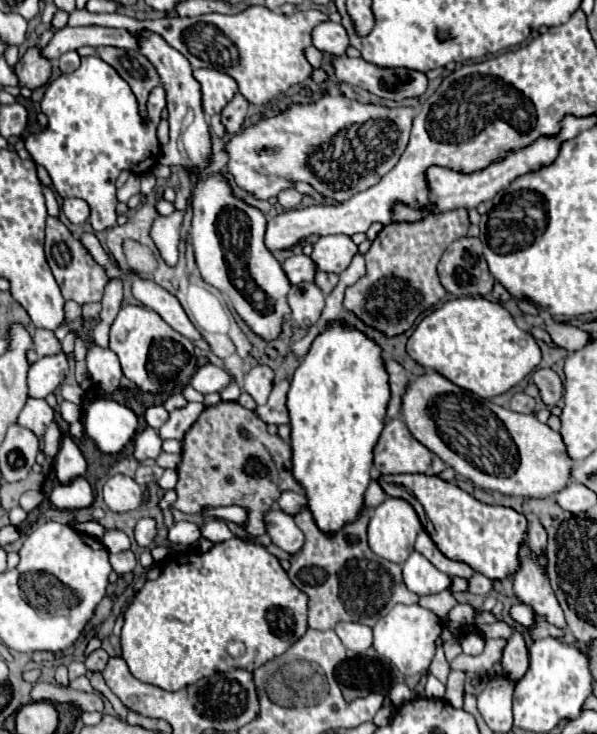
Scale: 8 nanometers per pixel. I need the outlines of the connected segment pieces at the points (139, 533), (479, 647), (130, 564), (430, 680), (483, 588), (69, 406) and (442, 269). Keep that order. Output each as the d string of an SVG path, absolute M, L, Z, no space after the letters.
M141 519L135 527L135 541L141 547L149 547L155 537L155 521L153 519Z
M465 633L459 643L463 647L463 653L469 653L469 655L475 655L475 651L477 655L481 655L482 650L485 649L485 639L477 633Z
M133 551L111 553L111 567L113 567L113 569L115 569L117 573L119 573L119 575L123 575L123 573L129 573L129 571L133 571L135 563L137 563L137 559L135 559Z
M427 673L425 695L427 695L429 699L441 699L441 697L443 697L443 693L445 693L445 687L443 687L443 683L441 683L437 677L433 677L431 673Z
M475 573L469 579L469 591L475 595L487 595L487 593L491 593L491 589L493 589L493 581L481 573Z
M64 400L60 404L59 412L66 422L72 424L74 422L80 421L82 408L79 405Z
M461 237L451 243L437 271L443 287L455 297L485 297L493 291L495 277L489 273L479 239Z

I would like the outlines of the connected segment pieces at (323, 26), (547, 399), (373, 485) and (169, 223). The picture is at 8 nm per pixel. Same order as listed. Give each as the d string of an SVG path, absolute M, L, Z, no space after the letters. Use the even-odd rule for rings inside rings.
M323 21L313 29L311 37L313 37L313 45L319 51L329 53L329 55L343 55L345 49L349 47L349 39L341 23Z
M537 369L533 373L533 383L537 385L543 403L556 406L563 396L561 377L553 369Z
M372 479L369 483L369 489L367 489L367 493L365 493L365 505L367 505L367 507L377 507L383 499L385 499L385 491L383 491L381 485L377 483L377 479Z
M175 209L167 217L157 215L153 221L153 227L151 227L151 239L155 241L161 259L169 267L177 265L177 261L179 261L179 241L181 241L179 231L183 227L183 217L185 217L185 211Z

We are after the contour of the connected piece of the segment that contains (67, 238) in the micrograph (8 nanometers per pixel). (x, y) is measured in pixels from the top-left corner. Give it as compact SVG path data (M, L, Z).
M47 217L47 227L45 227L45 255L47 263L53 271L53 277L65 297L65 301L75 301L79 305L101 301L103 297L103 287L109 281L105 271L91 259L91 255L83 249L83 245L69 233L69 229L57 219L57 217Z

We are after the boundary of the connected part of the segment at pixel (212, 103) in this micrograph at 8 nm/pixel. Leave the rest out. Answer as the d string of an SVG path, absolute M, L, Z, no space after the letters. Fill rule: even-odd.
M195 69L193 77L201 85L203 111L209 117L215 115L215 113L221 113L221 109L237 93L237 83L227 73L221 73L221 71L215 71L215 69Z

